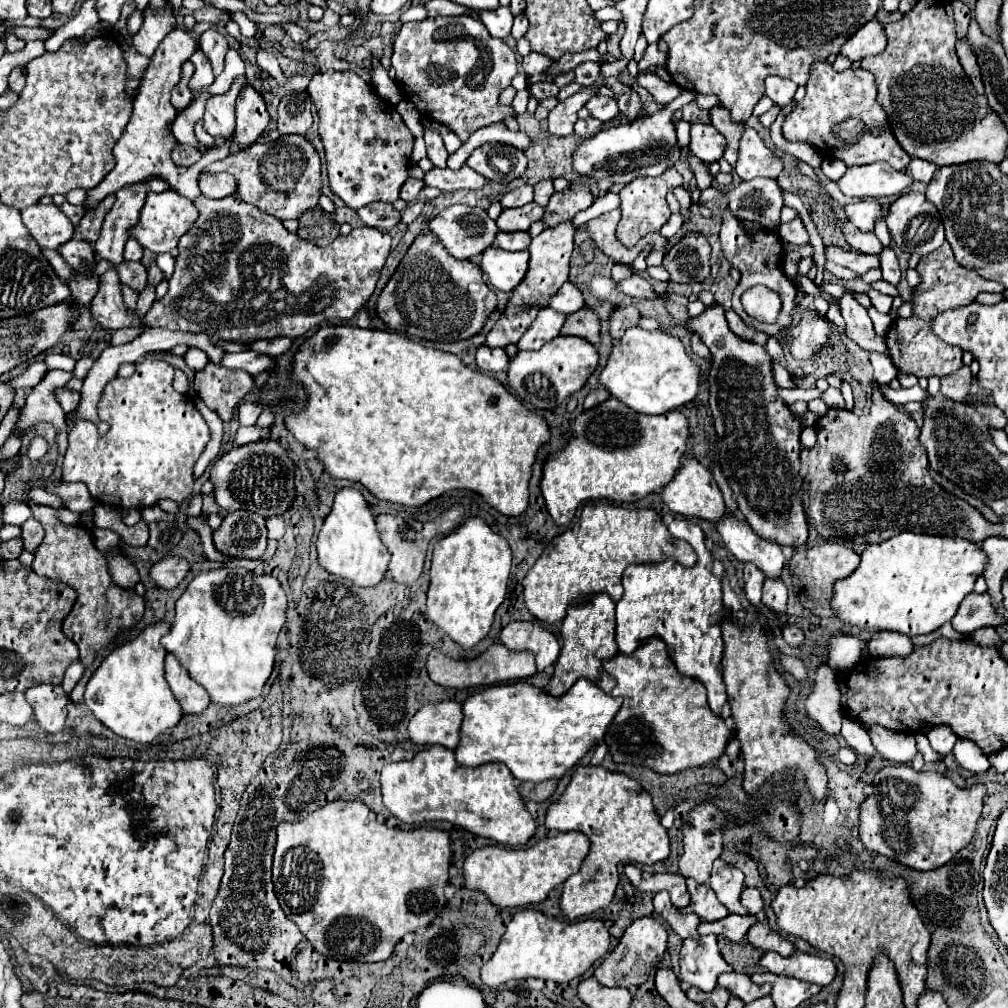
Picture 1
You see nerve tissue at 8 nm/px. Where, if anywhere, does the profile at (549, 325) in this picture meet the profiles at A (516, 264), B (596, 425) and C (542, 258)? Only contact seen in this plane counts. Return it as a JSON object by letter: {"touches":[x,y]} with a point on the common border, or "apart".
{"A":"apart","B":"apart","C":{"touches":[531,322]}}

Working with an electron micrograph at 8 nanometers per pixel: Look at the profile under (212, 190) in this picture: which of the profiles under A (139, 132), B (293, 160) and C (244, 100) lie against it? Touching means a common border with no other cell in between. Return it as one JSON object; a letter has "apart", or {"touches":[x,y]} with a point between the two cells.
{"A":{"touches":[198,185]},"B":{"touches":[227,173]},"C":"apart"}

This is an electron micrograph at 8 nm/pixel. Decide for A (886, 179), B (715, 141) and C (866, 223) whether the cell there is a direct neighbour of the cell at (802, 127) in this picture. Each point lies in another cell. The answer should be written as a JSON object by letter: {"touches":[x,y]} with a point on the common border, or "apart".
{"A":{"touches":[878,161]},"B":"apart","C":"apart"}

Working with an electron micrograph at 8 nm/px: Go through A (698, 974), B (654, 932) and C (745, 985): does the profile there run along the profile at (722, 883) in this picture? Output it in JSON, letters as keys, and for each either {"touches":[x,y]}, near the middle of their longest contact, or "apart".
{"A":"apart","B":"apart","C":"apart"}

